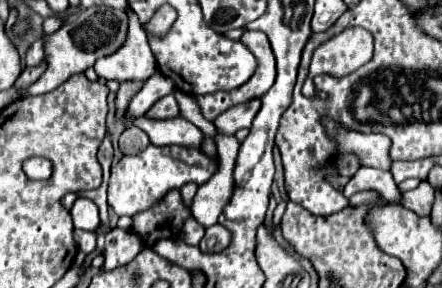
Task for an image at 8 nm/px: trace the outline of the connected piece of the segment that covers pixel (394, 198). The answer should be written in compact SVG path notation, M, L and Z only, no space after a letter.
M361 167L345 185L343 195L350 198L357 191L377 191L379 195L383 195L383 199L387 199L391 203L399 203L401 201L401 193L396 185L390 170L373 169L373 167Z

